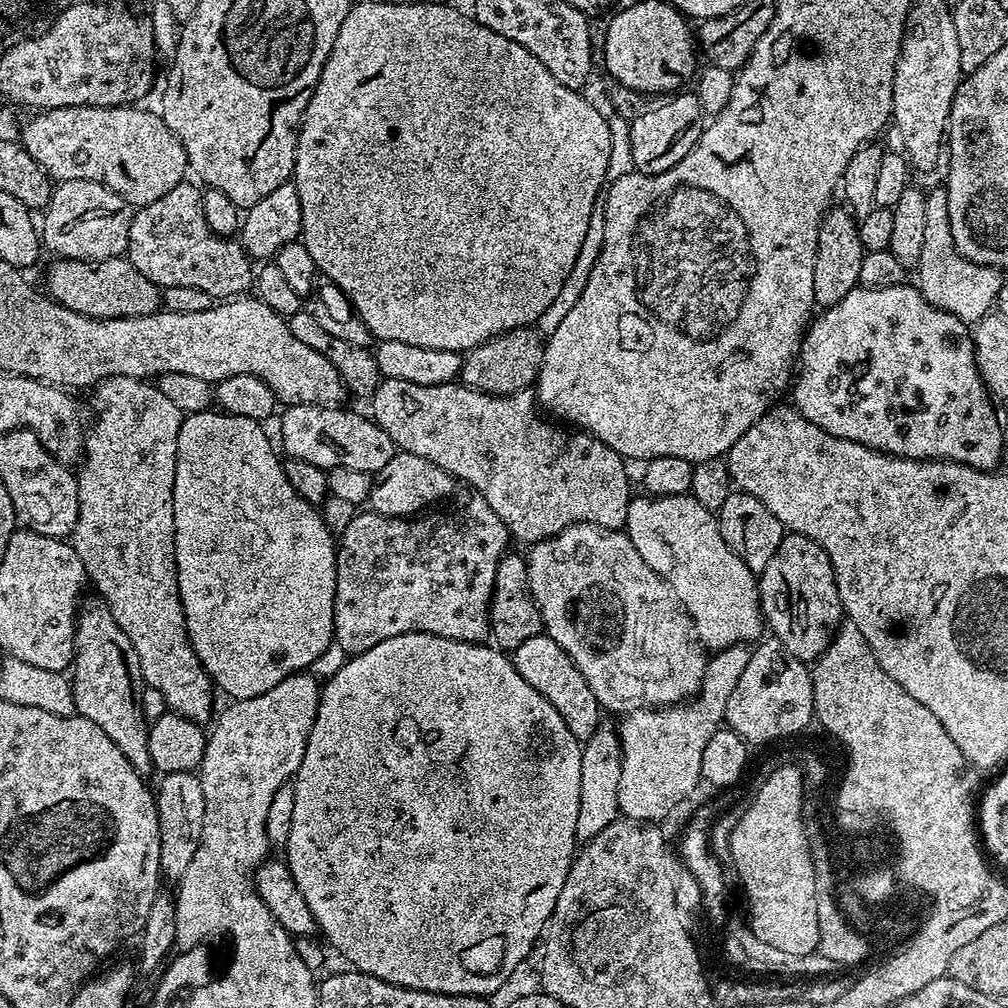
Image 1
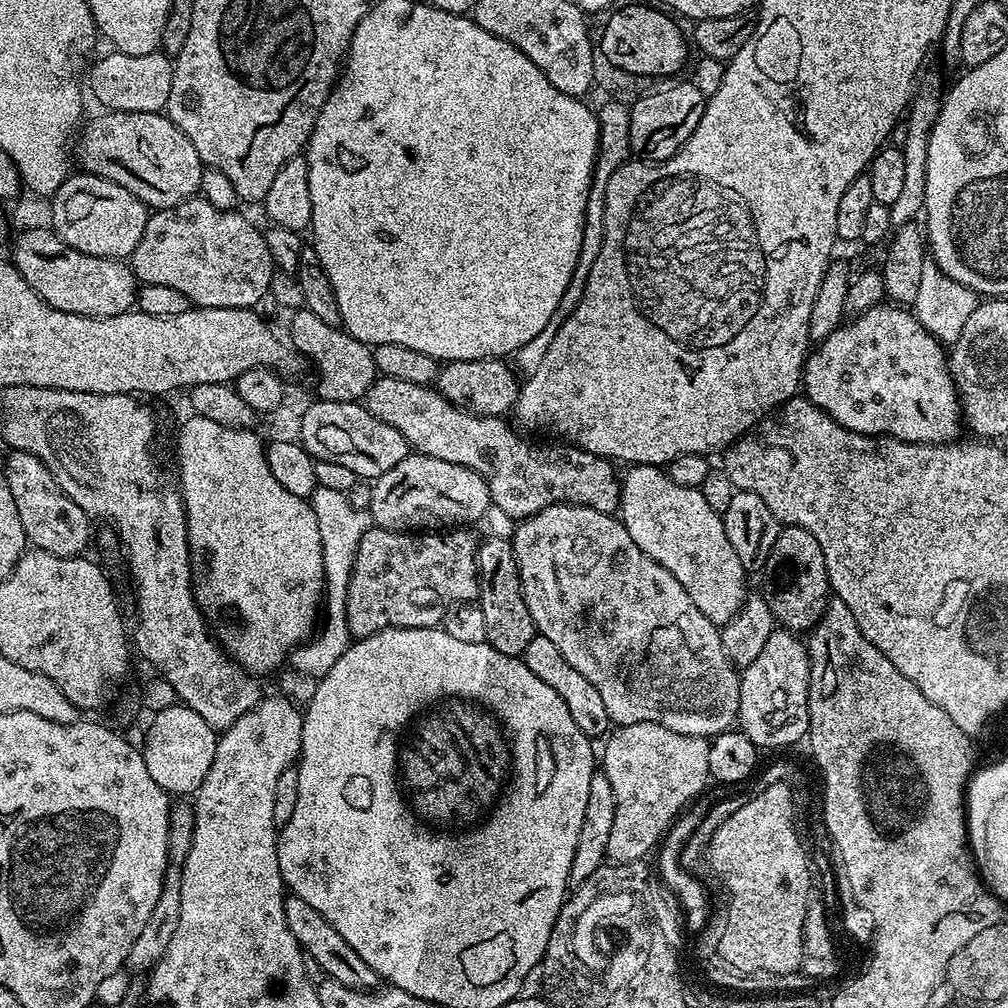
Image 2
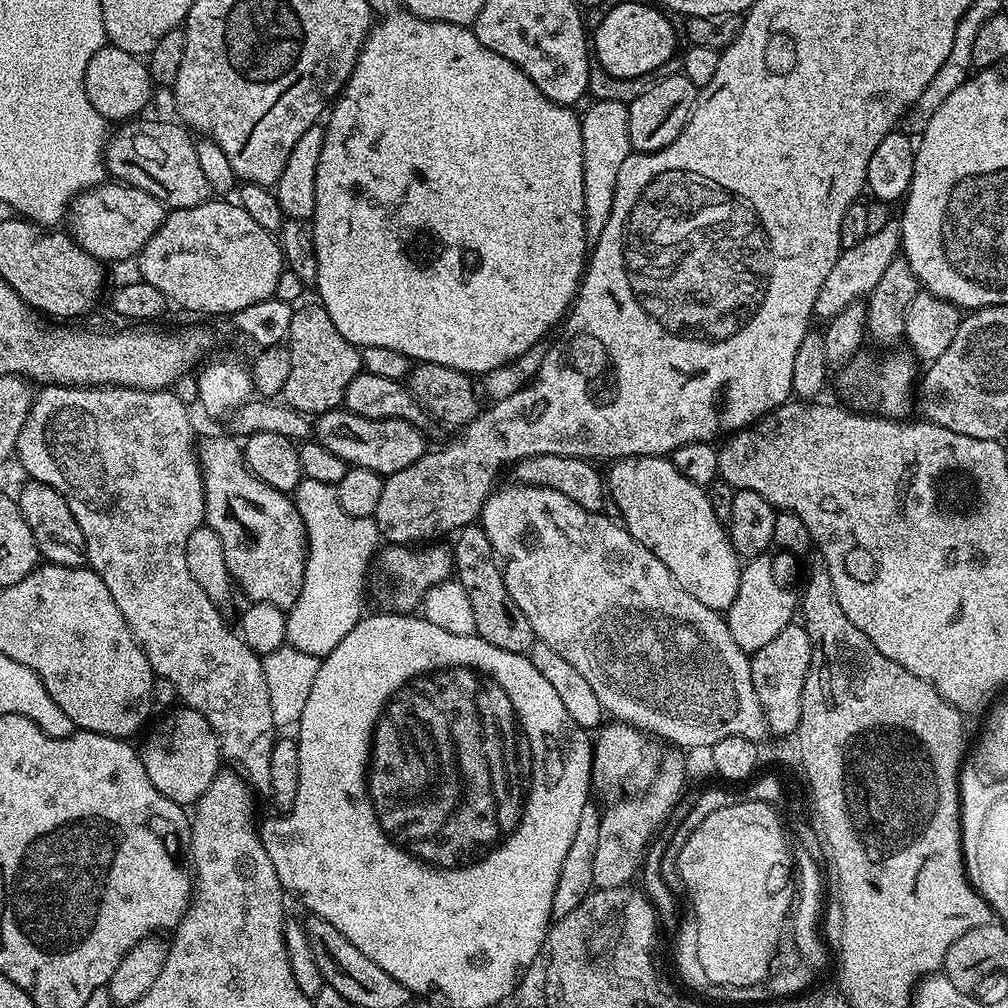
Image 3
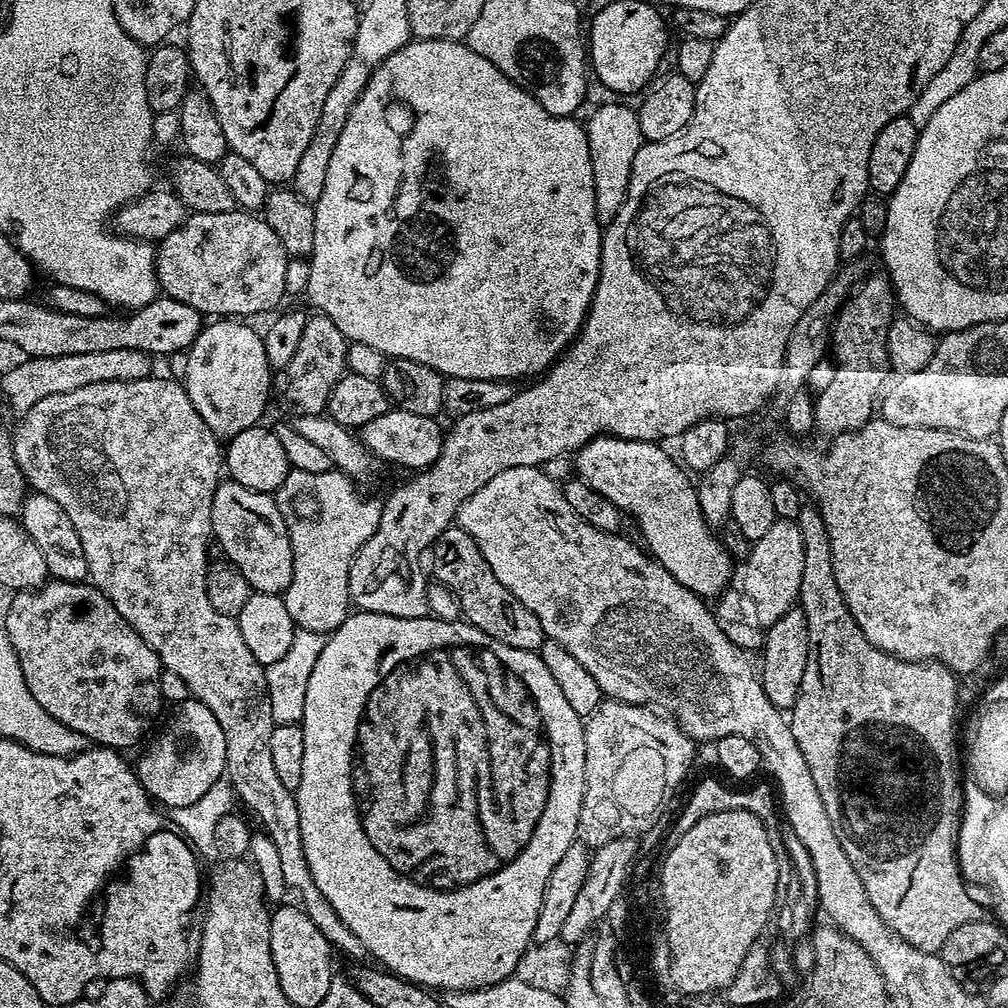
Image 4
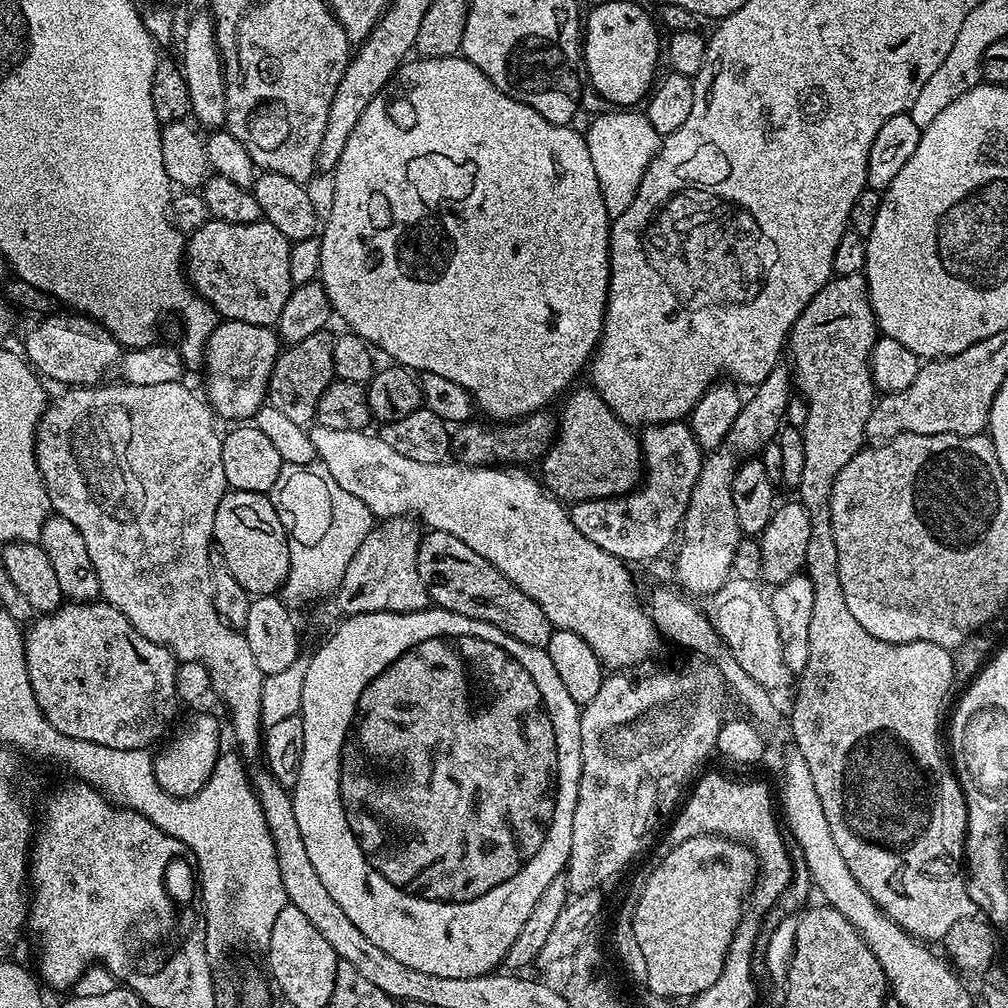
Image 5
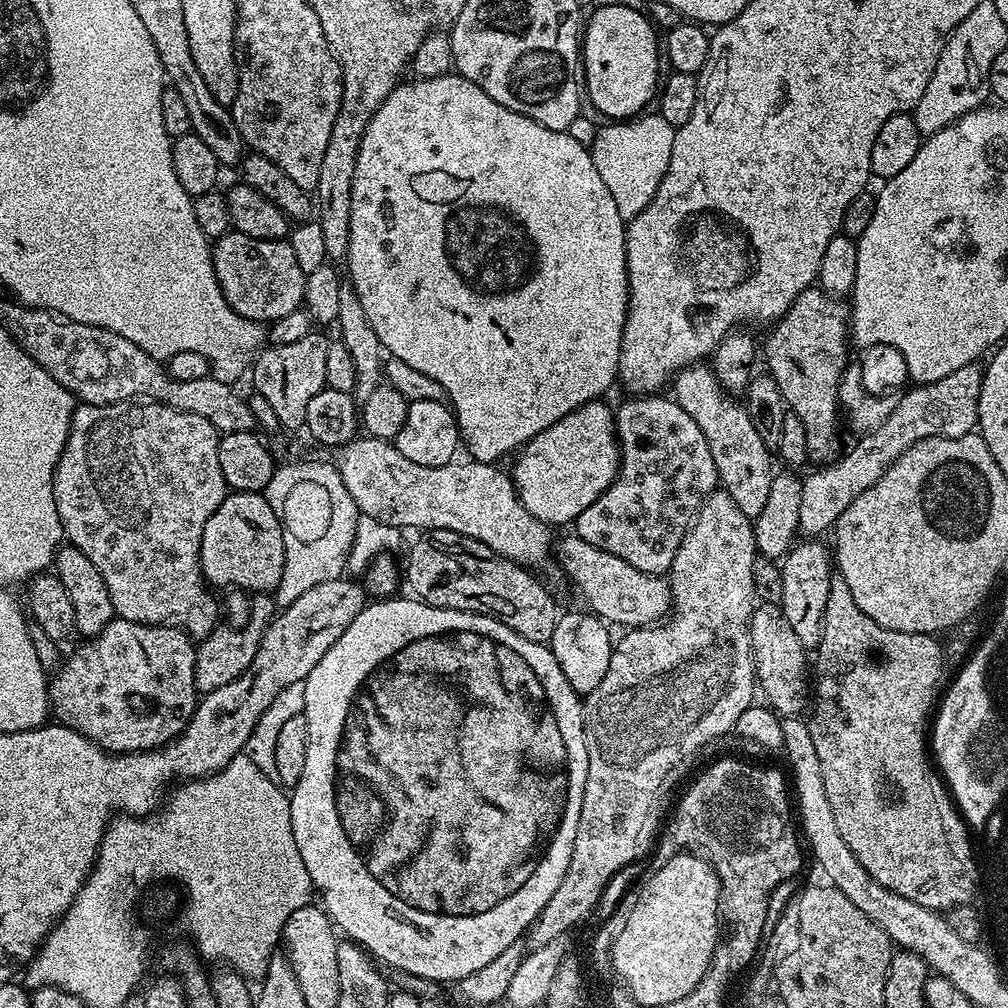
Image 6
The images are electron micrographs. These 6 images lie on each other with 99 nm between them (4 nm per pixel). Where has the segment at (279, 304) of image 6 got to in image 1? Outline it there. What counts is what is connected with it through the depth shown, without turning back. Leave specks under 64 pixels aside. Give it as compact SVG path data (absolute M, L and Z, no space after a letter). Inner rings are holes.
M185 182L174 186L168 194L162 194L156 202L150 202L144 208L136 208L130 222L130 238L126 259L132 263L150 282L163 290L170 286L195 286L197 290L206 290L213 298L240 298L254 284L254 261L245 252L239 239L227 236L215 236L206 226L202 214L202 192L195 183Z

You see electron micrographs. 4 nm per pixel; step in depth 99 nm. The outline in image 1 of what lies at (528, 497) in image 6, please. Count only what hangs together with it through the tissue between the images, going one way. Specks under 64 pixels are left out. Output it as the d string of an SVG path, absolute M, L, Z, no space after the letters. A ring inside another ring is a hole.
M691 494L682 496L637 495L628 503L628 523L626 531L634 550L642 554L642 562L650 566L672 588L672 593L680 601L680 607L688 613L692 626L696 630L696 639L708 650L729 648L735 644L747 645L748 640L756 642L761 639L762 615L759 598L757 573L751 572L726 546L720 533L720 521L714 512L695 500Z

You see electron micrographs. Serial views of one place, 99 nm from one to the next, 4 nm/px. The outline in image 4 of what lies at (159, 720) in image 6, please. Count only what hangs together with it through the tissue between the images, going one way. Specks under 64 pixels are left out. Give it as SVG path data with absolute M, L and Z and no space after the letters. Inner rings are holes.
M49 579L41 588L20 590L13 596L16 597L8 604L2 626L18 654L26 686L30 686L38 706L58 718L62 726L78 730L93 745L117 750L134 747L151 730L162 707L162 665L155 650L91 582Z

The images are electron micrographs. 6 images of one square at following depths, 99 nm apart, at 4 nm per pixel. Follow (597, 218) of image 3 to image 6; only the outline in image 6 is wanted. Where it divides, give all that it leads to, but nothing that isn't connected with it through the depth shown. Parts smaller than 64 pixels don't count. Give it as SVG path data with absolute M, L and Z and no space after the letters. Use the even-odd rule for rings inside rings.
M640 114L626 121L613 121L601 125L589 147L591 160L598 176L614 200L618 214L625 222L632 220L654 198L666 170L670 166L670 154L674 150L676 129L658 114Z

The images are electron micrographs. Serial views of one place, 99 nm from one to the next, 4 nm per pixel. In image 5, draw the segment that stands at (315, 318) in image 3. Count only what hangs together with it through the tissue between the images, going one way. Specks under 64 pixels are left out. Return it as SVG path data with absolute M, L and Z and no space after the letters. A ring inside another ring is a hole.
M325 330L318 334L310 334L310 338L305 338L303 342L287 345L280 352L277 361L274 362L273 372L270 374L267 403L274 406L274 410L286 414L286 418L305 426L311 425L316 419L316 407L318 398L322 398L322 390L330 386L336 375L334 370L334 336L331 331Z

